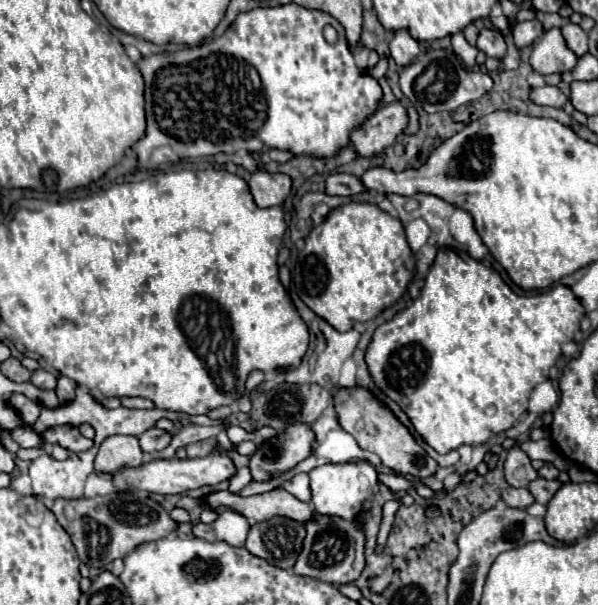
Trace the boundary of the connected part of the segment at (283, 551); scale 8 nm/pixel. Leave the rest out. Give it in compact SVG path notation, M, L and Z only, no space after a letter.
M276 516L272 520L254 524L248 532L246 550L272 566L290 570L302 550L306 530L304 524Z

